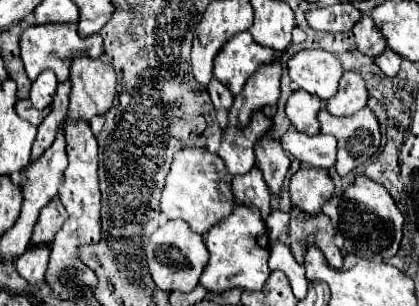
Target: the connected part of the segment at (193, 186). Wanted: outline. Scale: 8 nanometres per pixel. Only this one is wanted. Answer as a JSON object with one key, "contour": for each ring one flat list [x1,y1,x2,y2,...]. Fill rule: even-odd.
{"contour":[[181,148,173,162,171,170,167,174,167,184,161,194,161,212,169,218,181,218,185,220,195,232,207,234,219,220,227,218,233,212,233,192,231,192,231,180,229,170,225,168,225,162,209,152,207,148]]}

